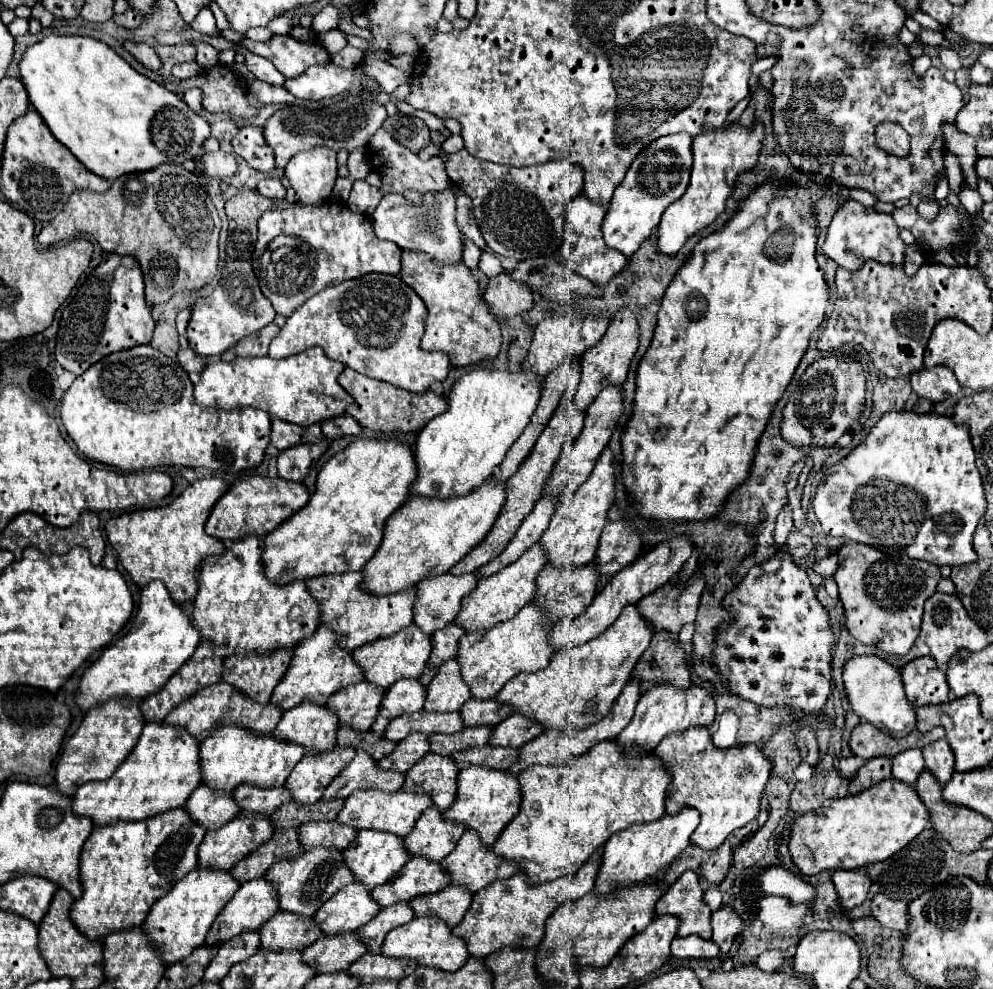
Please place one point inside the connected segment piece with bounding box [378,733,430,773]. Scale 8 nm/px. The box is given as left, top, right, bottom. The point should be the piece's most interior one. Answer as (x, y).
(414, 747)

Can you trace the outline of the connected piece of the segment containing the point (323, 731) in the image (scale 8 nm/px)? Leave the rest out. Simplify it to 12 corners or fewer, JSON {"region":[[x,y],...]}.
{"region":[[304,701],[282,713],[274,737],[324,753],[338,719]]}

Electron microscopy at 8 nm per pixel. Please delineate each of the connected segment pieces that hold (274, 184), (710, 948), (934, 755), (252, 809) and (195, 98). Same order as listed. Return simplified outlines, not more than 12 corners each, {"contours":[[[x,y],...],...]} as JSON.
{"contours":[[[266,177],[256,191],[268,199],[284,199],[286,189],[280,179]],[[698,935],[676,937],[670,957],[712,959],[718,947]],[[944,739],[922,749],[926,769],[946,785],[954,753]],[[284,787],[232,791],[240,813],[272,815],[290,799]],[[198,89],[186,91],[184,101],[196,115],[200,115]]]}

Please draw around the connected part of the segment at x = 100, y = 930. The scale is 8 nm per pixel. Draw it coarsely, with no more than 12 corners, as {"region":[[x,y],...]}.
{"region":[[184,809],[96,827],[70,907],[94,941],[196,867]]}

